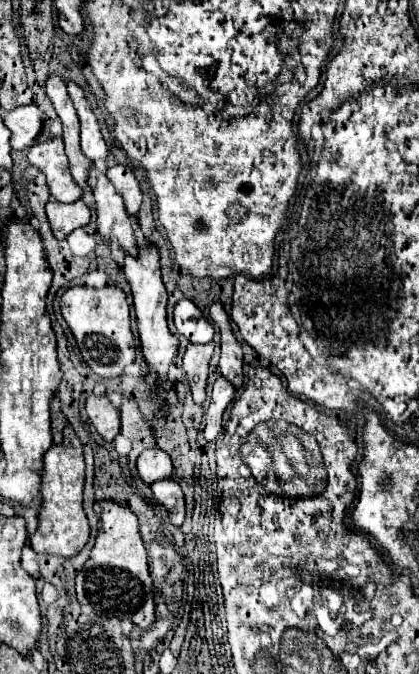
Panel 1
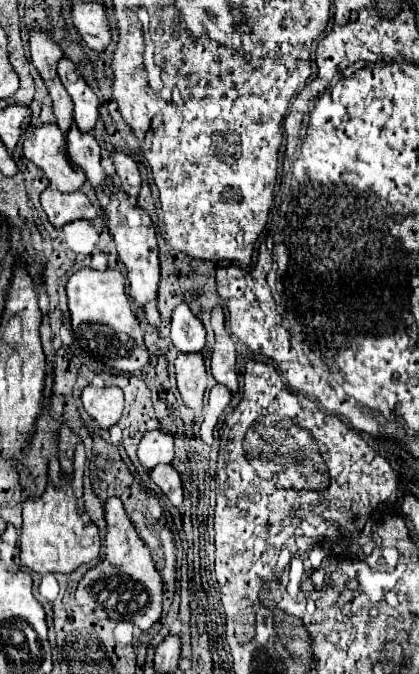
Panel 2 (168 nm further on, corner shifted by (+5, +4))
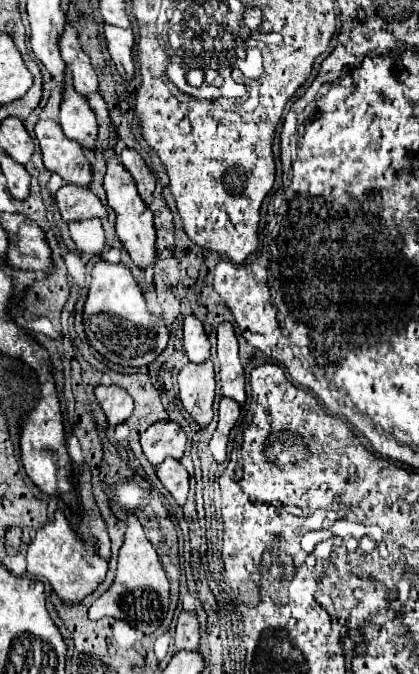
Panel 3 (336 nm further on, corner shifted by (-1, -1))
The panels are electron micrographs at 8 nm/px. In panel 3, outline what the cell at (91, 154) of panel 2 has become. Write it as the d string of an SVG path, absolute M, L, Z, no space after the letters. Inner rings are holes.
M66 66L66 70L64 70L64 88L62 88L62 102L60 102L60 126L62 126L62 130L64 130L64 134L68 136L68 138L72 138L72 140L76 140L76 142L80 142L86 150L94 150L94 144L96 144L96 134L98 134L98 124L96 124L96 116L94 116L94 112L92 112L92 108L90 108L90 104L88 104L88 98L84 96L84 94L80 94L80 92L76 92L74 90L74 84L72 84L72 72L68 70L68 66Z

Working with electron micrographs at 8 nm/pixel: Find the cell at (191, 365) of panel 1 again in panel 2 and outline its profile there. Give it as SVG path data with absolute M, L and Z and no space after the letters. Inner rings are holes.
M180 353L178 355L176 381L178 381L178 391L184 403L194 411L202 411L202 399L204 399L204 391L208 383L202 353Z

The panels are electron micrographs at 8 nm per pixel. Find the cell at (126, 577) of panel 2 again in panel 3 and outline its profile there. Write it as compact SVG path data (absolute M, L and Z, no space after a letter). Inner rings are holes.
M128 516L126 520L126 536L124 536L124 544L120 548L120 556L118 556L118 572L114 578L112 588L102 594L92 606L88 616L92 620L98 620L102 616L112 616L118 620L124 620L126 624L130 624L136 630L142 630L144 634L152 634L164 620L166 612L168 612L168 578L164 574L164 568L158 562L158 554L152 548L152 544L148 542L140 522L136 516Z

